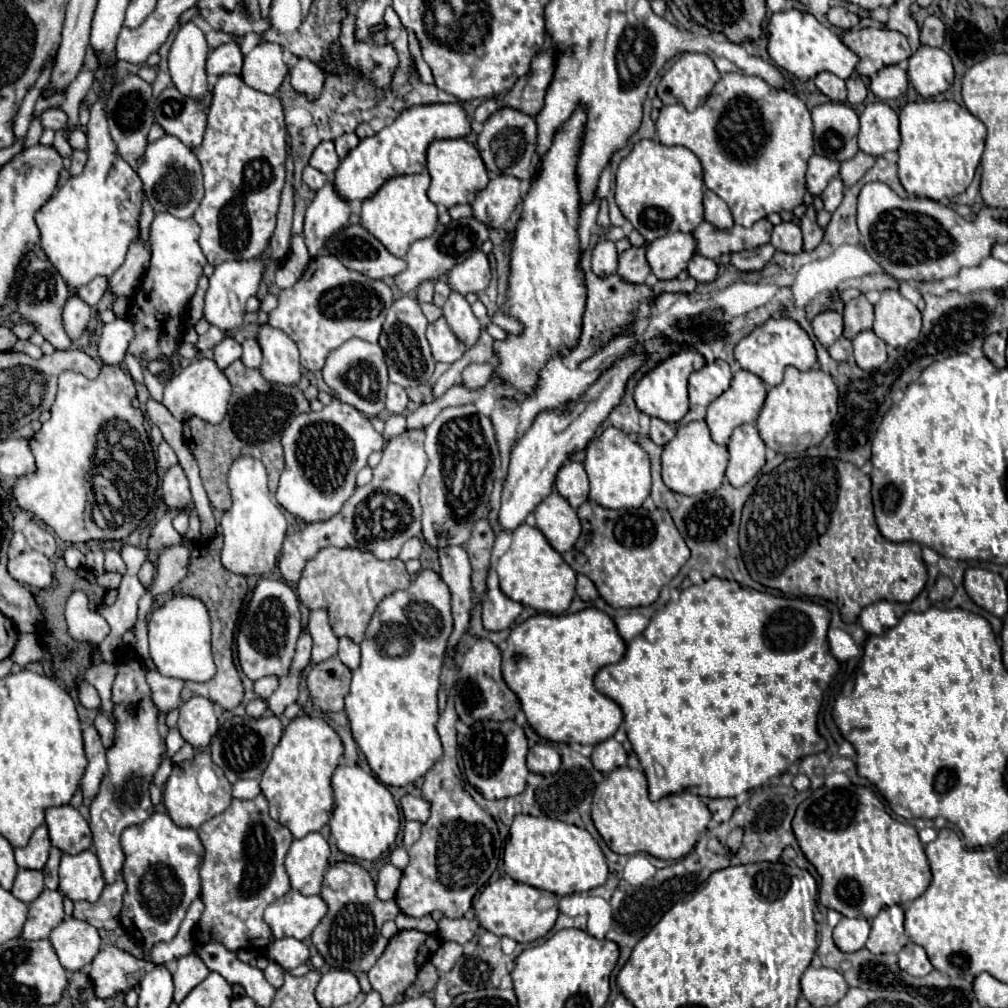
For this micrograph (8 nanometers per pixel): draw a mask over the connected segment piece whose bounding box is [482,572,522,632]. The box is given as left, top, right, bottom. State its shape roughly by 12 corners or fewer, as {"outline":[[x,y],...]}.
{"outline":[[488,576],[482,602],[486,630],[506,630],[522,606],[498,588],[498,576]]}

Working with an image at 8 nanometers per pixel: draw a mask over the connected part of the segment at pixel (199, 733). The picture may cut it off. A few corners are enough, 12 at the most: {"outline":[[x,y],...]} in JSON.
{"outline":[[192,696],[180,706],[178,730],[206,748],[218,730],[214,704]]}

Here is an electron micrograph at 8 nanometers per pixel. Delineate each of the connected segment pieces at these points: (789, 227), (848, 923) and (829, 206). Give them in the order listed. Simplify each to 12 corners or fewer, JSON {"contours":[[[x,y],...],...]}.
{"contours":[[[794,222],[774,226],[770,242],[788,254],[802,252],[802,232]],[[842,918],[834,942],[842,952],[858,952],[868,940],[864,918]],[[836,176],[822,192],[824,210],[834,212],[844,196],[844,184]]]}

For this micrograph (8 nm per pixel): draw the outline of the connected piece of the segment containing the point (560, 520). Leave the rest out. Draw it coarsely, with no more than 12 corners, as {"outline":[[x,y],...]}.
{"outline":[[556,490],[538,504],[536,528],[560,554],[580,536],[574,508]]}

